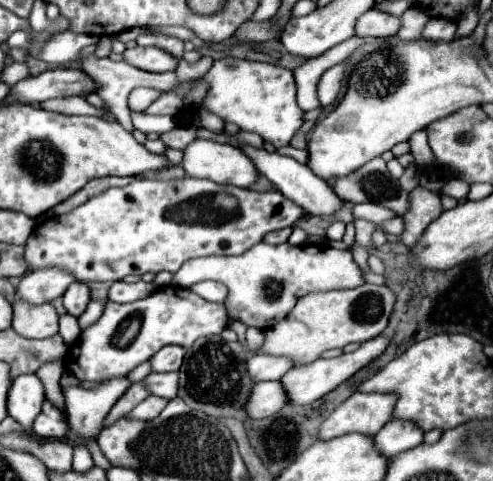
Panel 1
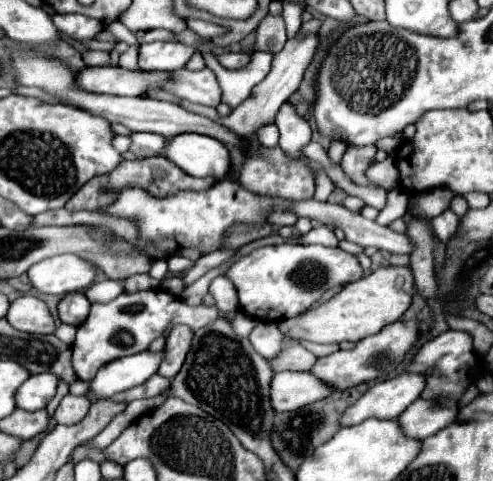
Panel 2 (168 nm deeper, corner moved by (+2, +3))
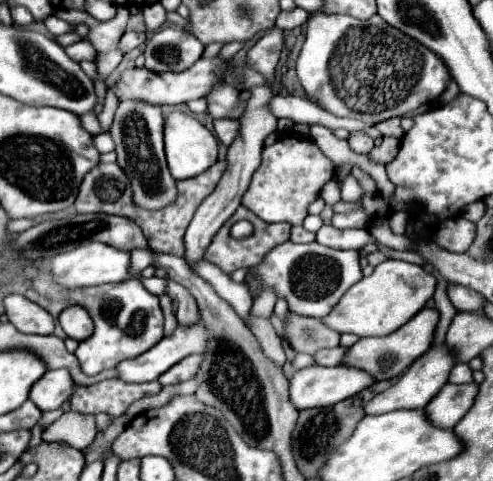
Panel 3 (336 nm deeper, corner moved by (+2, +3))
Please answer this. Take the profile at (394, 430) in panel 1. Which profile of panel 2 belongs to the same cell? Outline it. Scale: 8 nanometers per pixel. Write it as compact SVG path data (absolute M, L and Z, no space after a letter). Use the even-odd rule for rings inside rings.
M416 400L396 418L396 422L402 428L404 436L412 440L424 440L448 426L456 418L456 414L456 402Z

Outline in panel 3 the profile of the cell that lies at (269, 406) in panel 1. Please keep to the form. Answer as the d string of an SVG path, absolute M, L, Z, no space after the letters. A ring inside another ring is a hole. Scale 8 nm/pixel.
M310 366L304 370L298 370L292 380L290 380L290 400L294 402L294 406L298 410L306 410L306 408L322 408L322 406L334 406L350 396L356 396L358 392L370 388L376 382L374 376L370 376L368 372L360 370L360 368L352 368L352 366Z

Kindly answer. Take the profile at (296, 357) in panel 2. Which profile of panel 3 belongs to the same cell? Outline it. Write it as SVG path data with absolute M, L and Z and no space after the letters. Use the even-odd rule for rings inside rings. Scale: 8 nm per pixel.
M336 346L336 348L318 350L318 354L314 354L314 358L316 358L316 362L322 364L322 366L338 366L338 364L342 364L346 352L348 352L346 346Z

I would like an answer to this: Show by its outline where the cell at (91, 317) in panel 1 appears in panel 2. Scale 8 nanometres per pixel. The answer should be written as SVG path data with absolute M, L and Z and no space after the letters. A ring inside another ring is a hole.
M104 280L104 282L96 282L86 290L86 298L92 304L106 304L110 300L114 300L116 296L122 294L122 282L114 282L114 280Z

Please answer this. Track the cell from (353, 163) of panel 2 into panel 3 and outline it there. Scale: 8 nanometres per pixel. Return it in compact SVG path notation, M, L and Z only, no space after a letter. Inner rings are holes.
M350 132L348 144L354 152L370 152L374 148L374 140L364 132Z

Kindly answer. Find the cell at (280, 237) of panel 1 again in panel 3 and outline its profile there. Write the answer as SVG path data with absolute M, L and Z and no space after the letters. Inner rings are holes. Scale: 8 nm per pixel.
M292 226L292 238L290 240L294 240L294 242L312 242L312 240L316 240L316 236L312 232L304 230L304 226Z

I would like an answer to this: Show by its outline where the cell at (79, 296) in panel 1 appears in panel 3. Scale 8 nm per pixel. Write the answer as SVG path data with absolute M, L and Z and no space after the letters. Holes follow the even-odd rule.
M68 306L60 314L58 320L60 320L60 326L64 328L66 336L72 340L78 340L78 342L90 338L94 332L94 322L82 306Z

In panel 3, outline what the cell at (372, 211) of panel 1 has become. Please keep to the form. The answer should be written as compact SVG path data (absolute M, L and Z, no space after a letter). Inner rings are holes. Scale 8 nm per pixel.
M332 178L332 180L326 184L326 188L322 190L320 196L322 196L322 200L324 200L328 206L340 202L340 188L336 188L336 178Z

